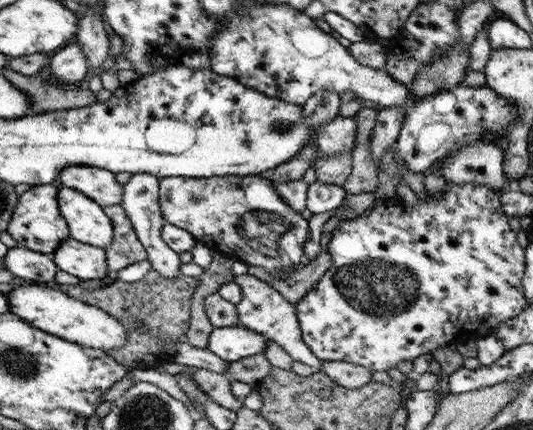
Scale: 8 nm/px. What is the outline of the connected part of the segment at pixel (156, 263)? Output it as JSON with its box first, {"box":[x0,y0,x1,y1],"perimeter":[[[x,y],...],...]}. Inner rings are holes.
{"box":[120,173,180,279],"perimeter":[[[147,173],[131,174],[129,181],[121,187],[123,197],[121,197],[120,207],[128,216],[139,243],[145,248],[146,261],[149,263],[150,270],[154,270],[165,279],[171,279],[180,274],[180,262],[178,255],[163,243],[160,236],[160,229],[165,221],[160,214],[158,203],[159,181],[160,178]]]}

